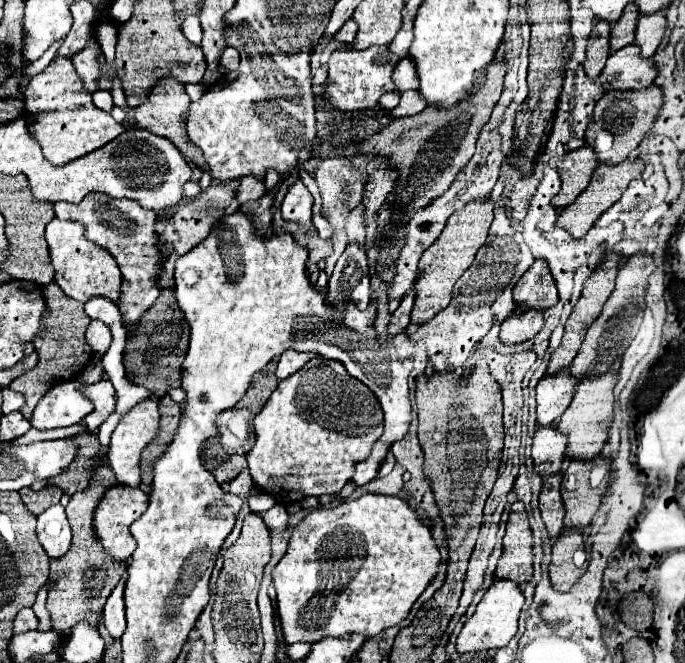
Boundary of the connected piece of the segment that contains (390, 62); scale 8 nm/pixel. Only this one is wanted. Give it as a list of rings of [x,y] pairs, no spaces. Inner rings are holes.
[[[343,46],[335,50],[329,60],[329,86],[327,86],[327,96],[331,104],[343,112],[373,108],[385,92],[395,90],[391,74],[399,60],[401,56],[393,54],[387,46],[373,46],[367,48],[365,52],[357,52],[353,46]]]

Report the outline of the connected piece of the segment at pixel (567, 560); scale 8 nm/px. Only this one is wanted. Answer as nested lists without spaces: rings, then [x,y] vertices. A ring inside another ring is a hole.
[[[563,530],[553,546],[549,578],[551,584],[557,586],[561,592],[569,590],[583,574],[583,570],[573,564],[573,552],[581,544],[583,544],[583,530]]]

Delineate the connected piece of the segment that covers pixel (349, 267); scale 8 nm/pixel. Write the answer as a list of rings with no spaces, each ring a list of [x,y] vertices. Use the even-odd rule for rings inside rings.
[[[351,242],[333,268],[333,274],[329,278],[327,300],[335,308],[345,308],[349,300],[353,300],[359,308],[369,306],[371,302],[369,278],[371,276],[369,276],[367,252],[361,244]]]

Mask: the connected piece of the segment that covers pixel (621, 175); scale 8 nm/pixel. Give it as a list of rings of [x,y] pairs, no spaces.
[[[635,158],[635,160],[623,160],[623,162],[615,164],[615,166],[599,164],[599,166],[595,168],[595,172],[593,172],[593,178],[591,178],[591,184],[587,186],[587,190],[583,190],[583,192],[575,198],[575,202],[569,204],[569,206],[563,210],[563,214],[557,218],[557,226],[559,226],[559,228],[565,228],[565,230],[567,230],[571,236],[575,236],[575,238],[583,238],[583,236],[587,234],[587,230],[595,224],[595,220],[597,220],[605,210],[609,210],[609,208],[621,198],[621,194],[623,194],[623,192],[627,190],[627,186],[629,186],[629,182],[635,180],[635,178],[641,178],[643,170],[645,170],[645,162],[639,160],[639,158]]]

